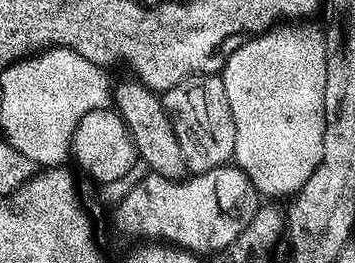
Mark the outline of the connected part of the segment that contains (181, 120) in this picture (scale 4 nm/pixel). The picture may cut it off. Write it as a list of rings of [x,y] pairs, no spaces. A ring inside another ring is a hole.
[[[222,75],[189,76],[162,93],[161,101],[188,173],[208,172],[232,163],[235,154],[235,127]]]

